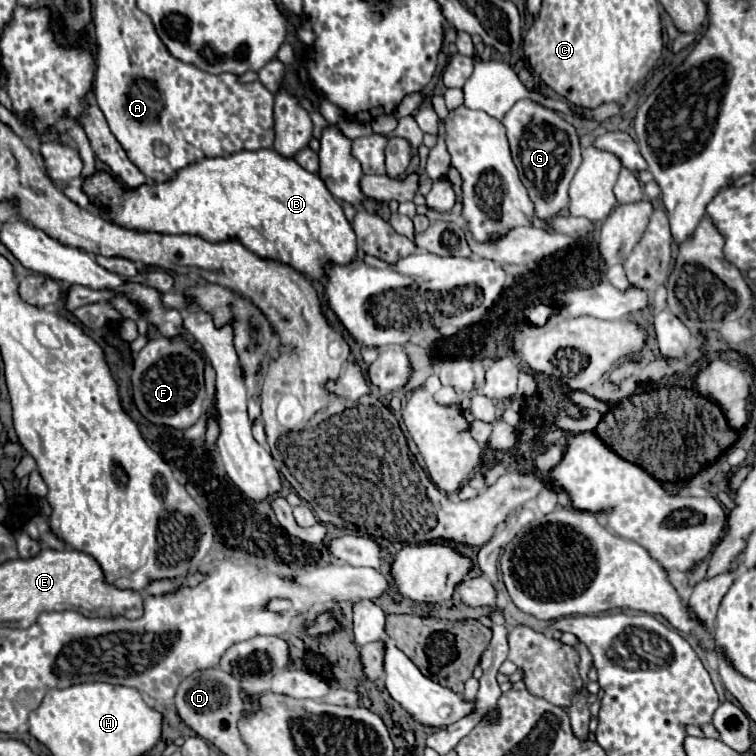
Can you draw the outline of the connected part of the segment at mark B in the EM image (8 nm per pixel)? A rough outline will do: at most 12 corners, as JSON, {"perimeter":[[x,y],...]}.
{"perimeter":[[273,148],[81,190],[139,232],[239,240],[313,280],[355,232],[321,178]]}

